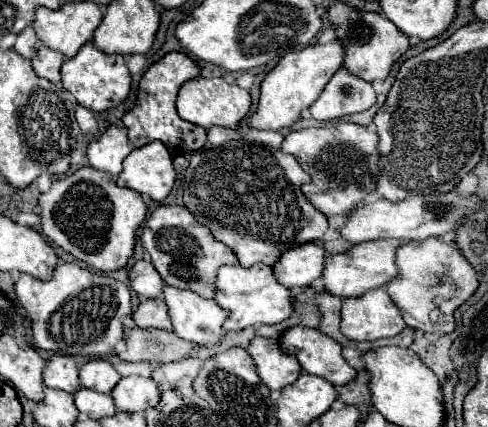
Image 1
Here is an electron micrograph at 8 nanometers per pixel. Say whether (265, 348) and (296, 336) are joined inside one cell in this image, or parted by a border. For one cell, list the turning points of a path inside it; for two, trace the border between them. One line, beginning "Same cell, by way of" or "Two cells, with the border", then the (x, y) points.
Two cells, with the border (277, 339), (280, 343), (280, 346), (282, 347), (282, 350), (285, 353), (288, 353), (289, 355), (296, 357), (296, 360), (301, 364), (302, 372)

